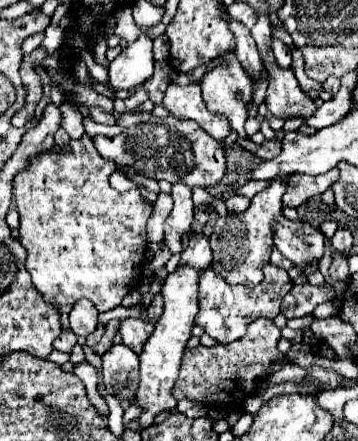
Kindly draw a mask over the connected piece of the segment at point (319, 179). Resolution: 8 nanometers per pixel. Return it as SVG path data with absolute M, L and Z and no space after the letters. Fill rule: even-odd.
M331 169L323 175L307 175L307 173L295 173L289 179L289 187L282 197L283 205L297 208L311 197L321 195L325 189L329 189L339 177L339 169Z

